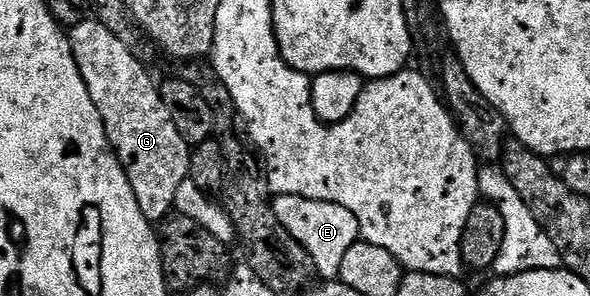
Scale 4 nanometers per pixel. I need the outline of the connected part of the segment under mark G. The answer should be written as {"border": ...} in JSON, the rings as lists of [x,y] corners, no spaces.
{"border":[[[84,20],[76,26],[70,27],[69,41],[73,60],[85,80],[85,88],[97,108],[97,112],[103,121],[103,127],[107,133],[107,139],[111,142],[111,149],[119,158],[123,166],[125,176],[133,188],[133,196],[137,196],[137,204],[148,222],[158,224],[172,213],[175,205],[175,193],[177,188],[188,181],[191,173],[192,147],[177,132],[177,124],[173,124],[173,116],[169,116],[169,108],[159,95],[157,82],[147,75],[147,70],[138,62],[136,51],[133,51],[121,41],[105,24],[97,20]]]}

